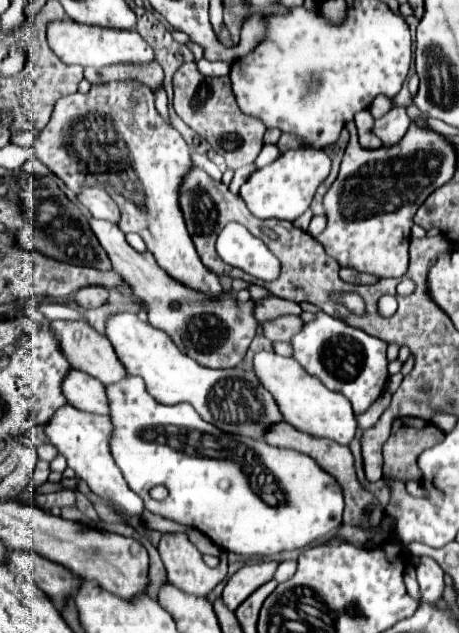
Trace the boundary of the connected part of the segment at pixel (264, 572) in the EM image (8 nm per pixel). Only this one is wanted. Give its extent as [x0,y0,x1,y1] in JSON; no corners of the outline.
[223,561,279,611]

